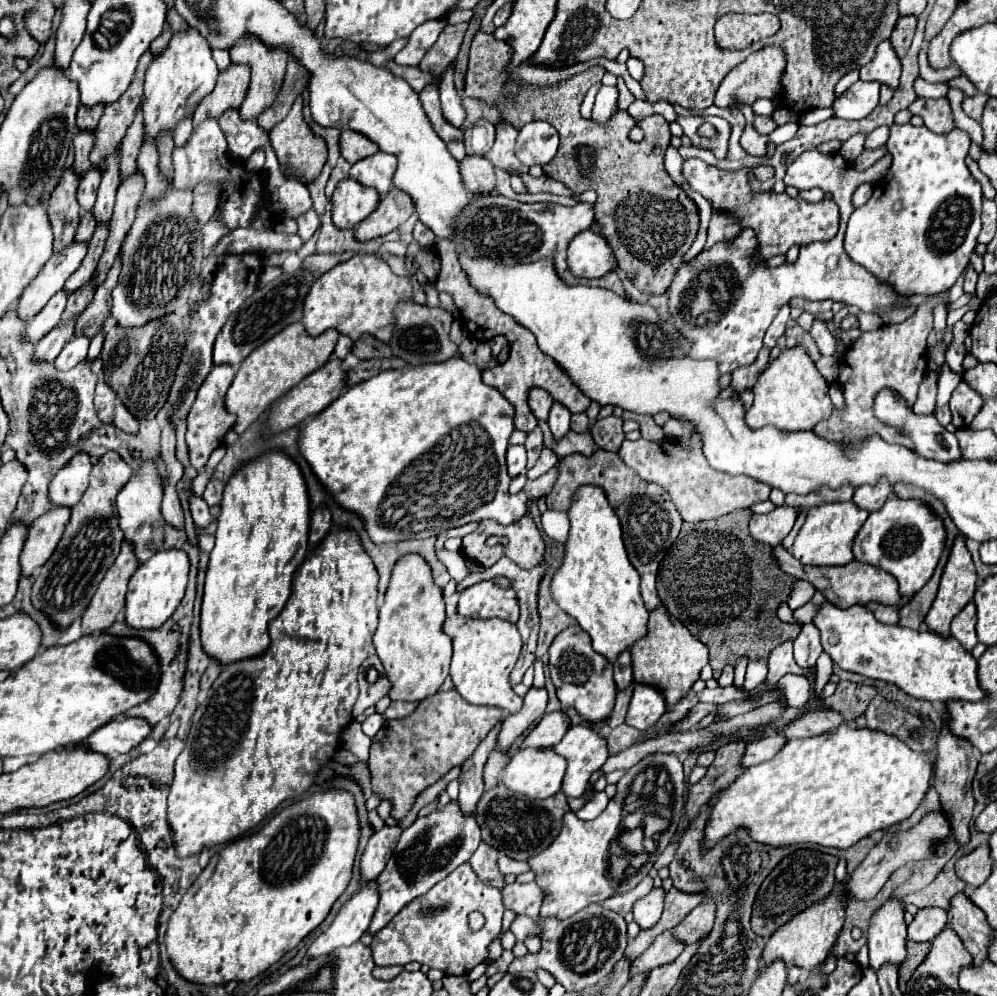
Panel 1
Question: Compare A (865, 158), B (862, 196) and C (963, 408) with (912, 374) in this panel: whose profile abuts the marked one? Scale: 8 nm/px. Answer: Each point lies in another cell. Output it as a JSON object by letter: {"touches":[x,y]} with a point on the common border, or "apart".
{"A":"apart","B":"apart","C":"apart"}

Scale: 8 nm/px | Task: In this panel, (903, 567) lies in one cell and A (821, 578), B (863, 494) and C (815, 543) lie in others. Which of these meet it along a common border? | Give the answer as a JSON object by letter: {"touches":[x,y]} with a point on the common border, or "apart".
{"A":{"touches":[884,570]},"B":{"touches":[882,505]},"C":{"touches":[855,536]}}

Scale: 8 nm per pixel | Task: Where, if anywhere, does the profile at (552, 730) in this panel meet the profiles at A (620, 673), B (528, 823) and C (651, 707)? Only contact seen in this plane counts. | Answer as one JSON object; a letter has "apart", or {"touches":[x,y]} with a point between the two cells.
{"A":"apart","B":"apart","C":"apart"}

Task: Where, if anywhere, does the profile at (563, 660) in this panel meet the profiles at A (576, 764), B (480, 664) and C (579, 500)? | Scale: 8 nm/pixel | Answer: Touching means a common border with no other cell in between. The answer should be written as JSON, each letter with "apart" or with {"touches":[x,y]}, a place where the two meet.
{"A":{"touches":[589,724]},"B":"apart","C":{"touches":[591,644]}}

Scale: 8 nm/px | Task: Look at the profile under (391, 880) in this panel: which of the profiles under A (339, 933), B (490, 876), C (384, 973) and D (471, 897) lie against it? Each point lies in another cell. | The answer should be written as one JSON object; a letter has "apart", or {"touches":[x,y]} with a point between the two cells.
{"A":{"touches":[376,905]},"B":{"touches":[474,851]},"C":"apart","D":{"touches":[417,896]}}

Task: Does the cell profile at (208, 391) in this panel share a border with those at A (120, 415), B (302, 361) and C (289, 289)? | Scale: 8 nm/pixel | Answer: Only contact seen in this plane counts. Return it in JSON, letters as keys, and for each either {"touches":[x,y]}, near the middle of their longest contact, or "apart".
{"A":"apart","B":{"touches":[225,404]},"C":{"touches":[228,364]}}

